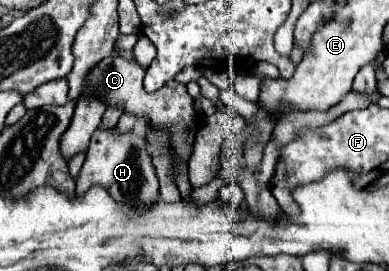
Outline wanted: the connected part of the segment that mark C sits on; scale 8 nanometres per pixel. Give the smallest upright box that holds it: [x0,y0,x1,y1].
[82,55,200,163]

